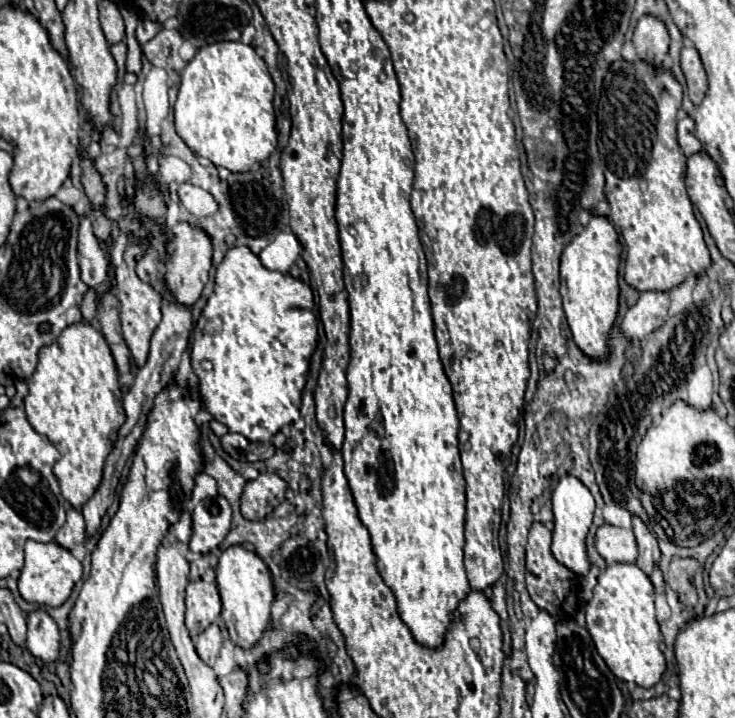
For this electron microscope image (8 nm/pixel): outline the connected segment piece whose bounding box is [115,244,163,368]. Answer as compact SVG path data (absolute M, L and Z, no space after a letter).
M129 244L123 256L123 264L115 268L115 280L117 280L117 298L119 298L119 318L123 324L123 338L131 350L133 362L137 368L143 368L147 356L149 356L149 340L161 320L161 294L155 292L149 284L141 282L135 274L135 258L143 256L143 246Z

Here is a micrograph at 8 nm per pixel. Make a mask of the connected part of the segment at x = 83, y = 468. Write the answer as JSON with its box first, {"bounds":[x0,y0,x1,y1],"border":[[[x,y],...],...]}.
{"bounds":[27,320,125,508],"border":[[[85,320],[67,326],[53,344],[39,350],[39,364],[27,386],[27,420],[59,450],[61,458],[53,472],[59,478],[63,498],[81,508],[95,494],[105,458],[125,420],[119,374],[103,332]]]}

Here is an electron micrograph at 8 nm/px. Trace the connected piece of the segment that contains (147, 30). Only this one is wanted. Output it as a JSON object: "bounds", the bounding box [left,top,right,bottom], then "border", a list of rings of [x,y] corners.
{"bounds":[137,18,163,44],"border":[[[141,18],[139,26],[137,26],[137,40],[139,40],[139,44],[149,42],[161,28],[163,28],[163,24],[159,24],[155,20],[149,20],[149,18]]]}

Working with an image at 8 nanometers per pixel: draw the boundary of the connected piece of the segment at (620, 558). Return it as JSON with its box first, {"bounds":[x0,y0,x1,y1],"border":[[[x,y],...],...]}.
{"bounds":[595,524,637,562],"border":[[[603,524],[595,534],[595,548],[607,562],[635,562],[637,542],[633,530]]]}

